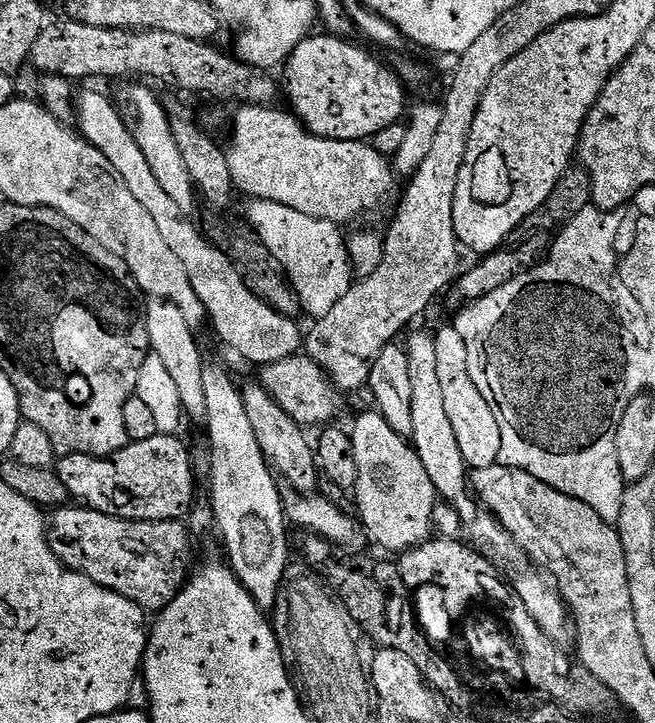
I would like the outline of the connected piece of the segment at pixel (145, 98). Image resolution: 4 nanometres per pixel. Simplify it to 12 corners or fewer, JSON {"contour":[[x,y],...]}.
{"contour":[[128,82],[118,107],[162,190],[192,214],[190,170],[163,99]]}

